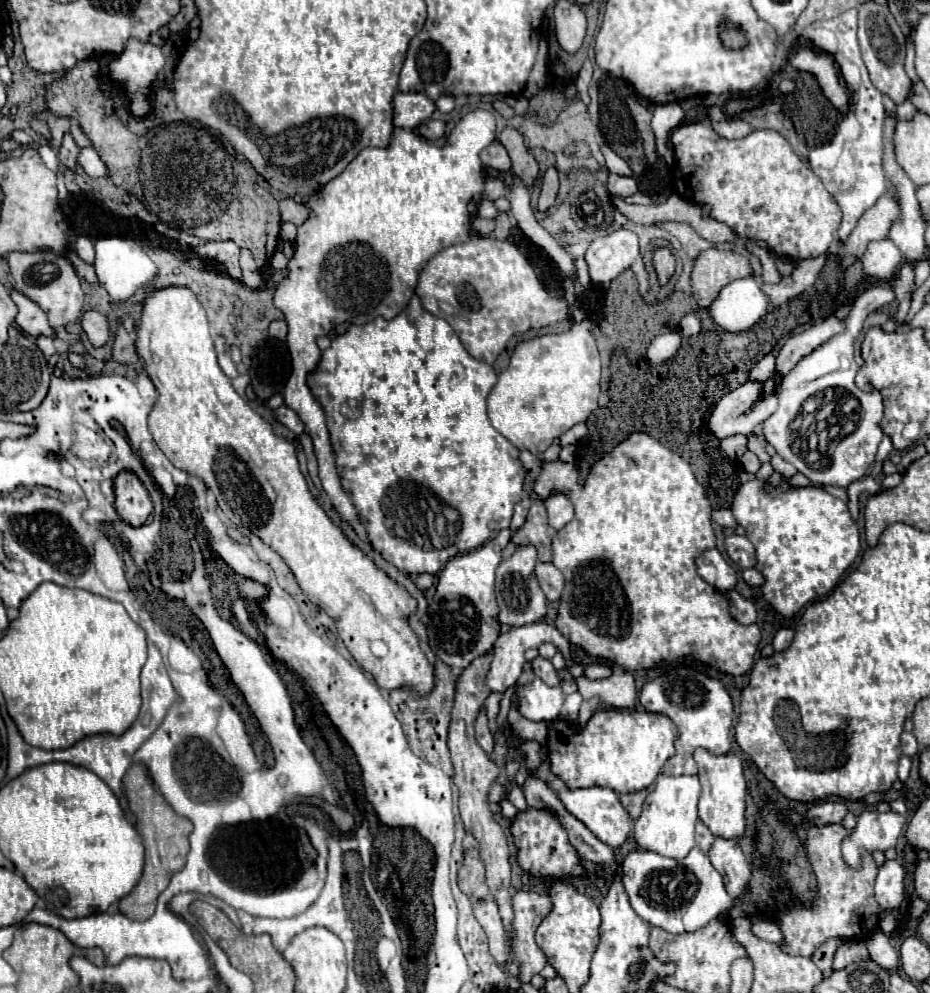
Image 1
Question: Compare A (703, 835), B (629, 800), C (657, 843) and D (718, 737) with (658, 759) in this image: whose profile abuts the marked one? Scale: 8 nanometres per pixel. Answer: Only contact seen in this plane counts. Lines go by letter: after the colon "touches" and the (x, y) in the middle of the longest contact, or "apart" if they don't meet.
A: apart
B: touches (636, 790)
C: touches (655, 779)
D: touches (676, 729)

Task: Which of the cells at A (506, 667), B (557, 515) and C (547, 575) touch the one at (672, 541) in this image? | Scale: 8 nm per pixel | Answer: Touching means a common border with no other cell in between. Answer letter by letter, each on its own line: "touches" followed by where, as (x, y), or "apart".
A: touches (561, 633)
B: touches (571, 502)
C: touches (563, 578)

